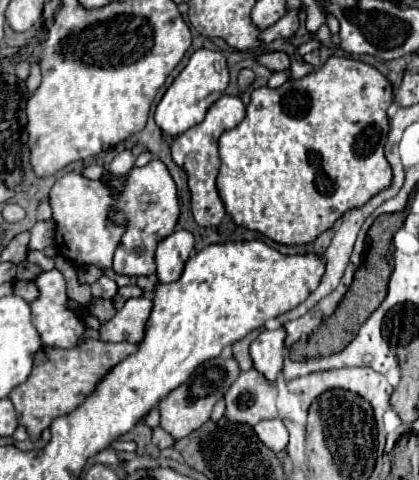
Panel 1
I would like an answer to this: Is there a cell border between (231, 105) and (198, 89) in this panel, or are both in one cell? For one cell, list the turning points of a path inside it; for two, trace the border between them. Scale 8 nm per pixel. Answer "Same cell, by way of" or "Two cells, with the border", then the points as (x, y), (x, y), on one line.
Two cells, with the border (174, 138), (182, 135), (191, 127), (202, 123), (207, 111), (215, 104), (215, 101), (218, 101), (225, 94)

